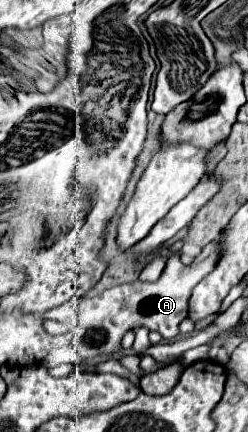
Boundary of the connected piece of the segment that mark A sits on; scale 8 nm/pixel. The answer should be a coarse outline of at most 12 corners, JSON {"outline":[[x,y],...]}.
{"outline":[[214,240],[184,266],[166,262],[80,300],[78,358],[118,352],[136,326],[176,338],[192,288],[222,256]]}

